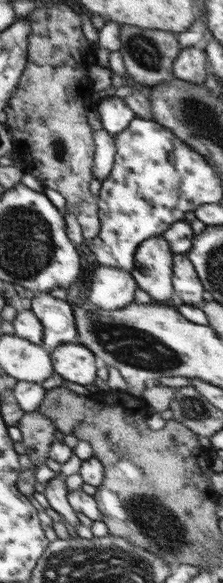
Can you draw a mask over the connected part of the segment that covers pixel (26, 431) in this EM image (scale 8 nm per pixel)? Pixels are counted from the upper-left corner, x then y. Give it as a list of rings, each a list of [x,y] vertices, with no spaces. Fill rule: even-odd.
[[[40,411],[26,412],[19,426],[23,434],[22,442],[27,447],[28,457],[33,465],[25,472],[31,471],[34,476],[34,470],[39,465],[45,465],[50,458],[52,445],[57,441],[55,437],[58,428],[53,420]]]

